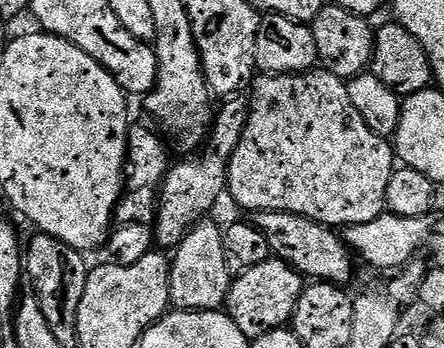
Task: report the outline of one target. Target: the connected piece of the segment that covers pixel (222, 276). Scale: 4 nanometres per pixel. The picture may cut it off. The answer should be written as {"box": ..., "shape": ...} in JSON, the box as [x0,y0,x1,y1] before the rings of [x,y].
{"box":[171,222,233,312],"shape":[[[200,222],[174,249],[171,260],[171,304],[188,312],[213,312],[222,309],[231,292],[233,273],[227,265],[223,232],[211,222]]]}

